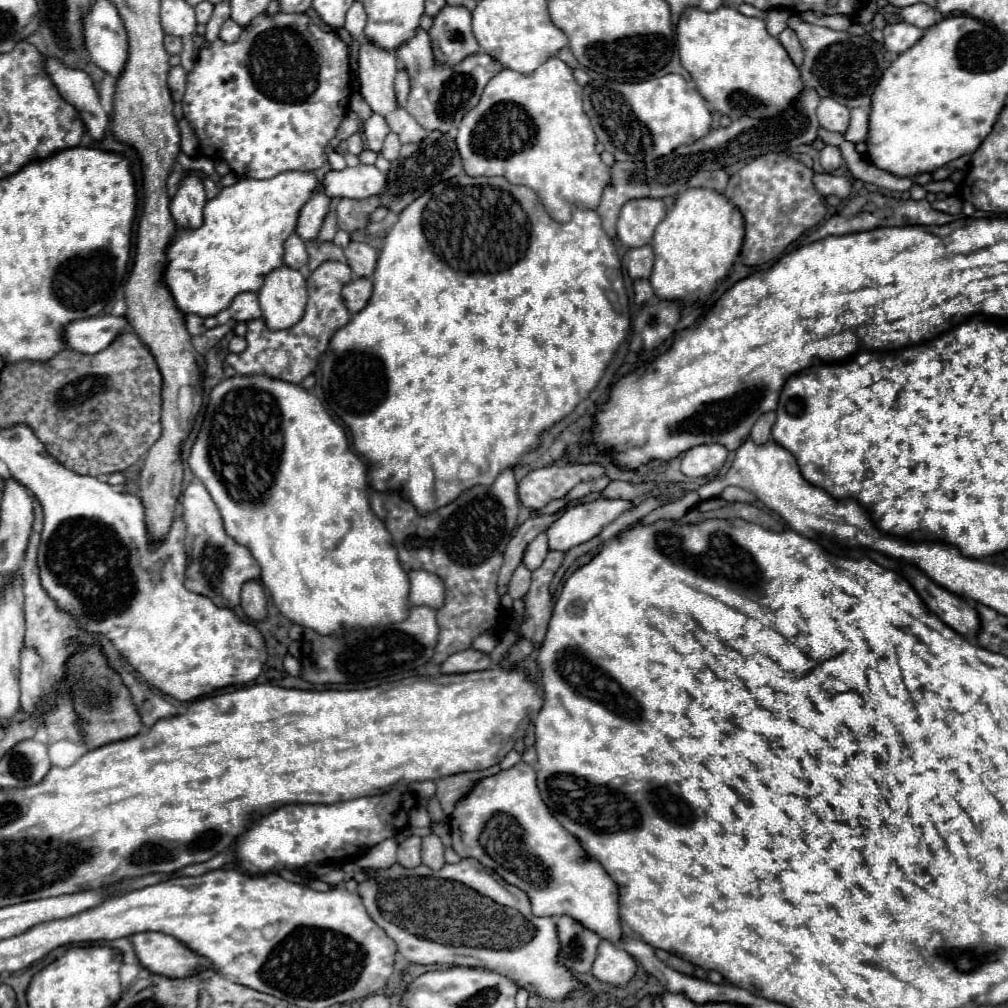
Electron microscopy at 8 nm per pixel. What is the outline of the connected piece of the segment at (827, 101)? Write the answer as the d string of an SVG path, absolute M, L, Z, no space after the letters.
M823 98L817 108L817 118L823 128L843 134L849 126L849 108L841 106L833 98Z

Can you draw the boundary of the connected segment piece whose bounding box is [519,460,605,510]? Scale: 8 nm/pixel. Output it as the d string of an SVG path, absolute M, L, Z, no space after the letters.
M567 460L555 462L547 468L529 472L519 482L519 500L531 510L547 506L551 500L563 498L575 484L603 476L603 468L597 464L567 464Z

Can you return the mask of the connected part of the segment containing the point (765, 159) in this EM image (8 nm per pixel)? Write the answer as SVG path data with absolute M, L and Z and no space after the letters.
M763 154L729 178L725 196L745 218L745 242L741 248L743 264L761 266L777 258L795 238L819 224L825 216L821 194L813 186L813 170L799 160L783 154Z

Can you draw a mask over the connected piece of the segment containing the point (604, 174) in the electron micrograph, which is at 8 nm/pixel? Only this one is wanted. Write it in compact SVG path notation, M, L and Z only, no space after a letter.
M557 56L549 58L549 60L547 60L545 64L541 64L533 74L519 74L519 72L507 70L507 68L501 70L499 74L495 74L495 76L487 82L487 86L485 86L485 90L483 90L483 96L481 96L481 102L479 102L473 110L469 110L469 114L465 114L465 118L461 120L459 134L457 134L457 138L455 138L457 150L459 150L461 158L463 158L463 168L465 168L465 172L467 172L469 176L503 176L503 178L507 178L507 180L513 182L513 184L529 186L531 190L537 192L537 196L541 198L545 210L547 210L549 216L551 216L553 220L557 220L557 222L567 222L567 220L569 220L569 216L571 216L571 206L573 206L573 204L579 206L579 208L595 208L595 206L599 204L599 200L601 200L601 194L603 194L605 184L609 182L609 166L603 164L603 160L601 160L599 154L595 152L595 142L597 142L597 138L595 138L595 132L593 132L593 128L591 128L591 122L589 122L587 114L583 112L581 94L583 94L583 88L575 82L571 68L569 68L563 60L559 60Z

